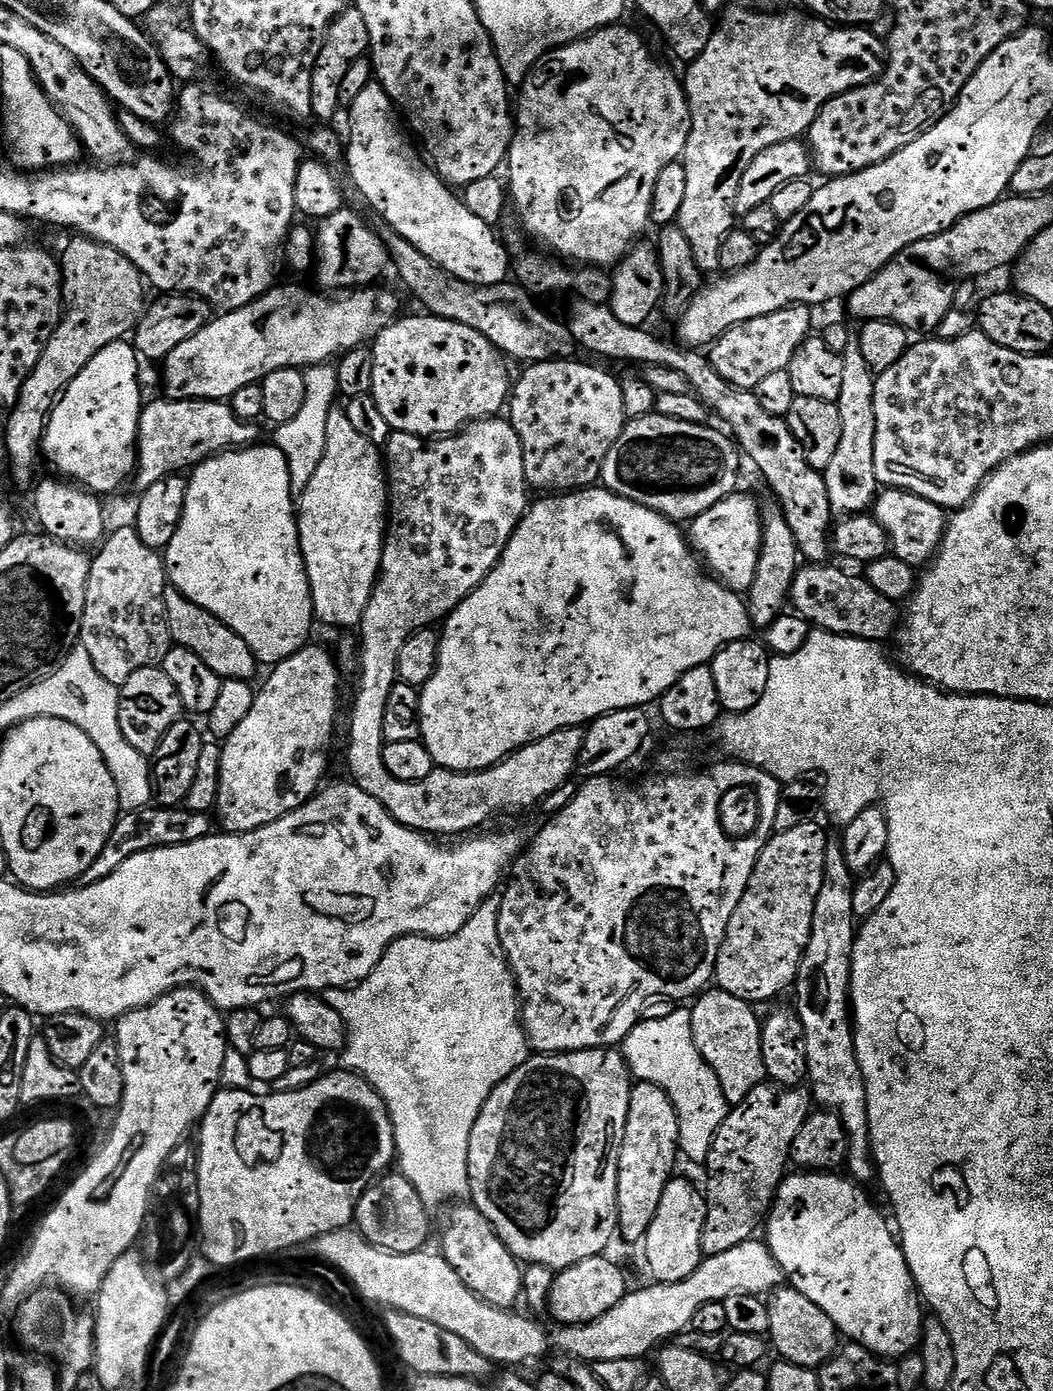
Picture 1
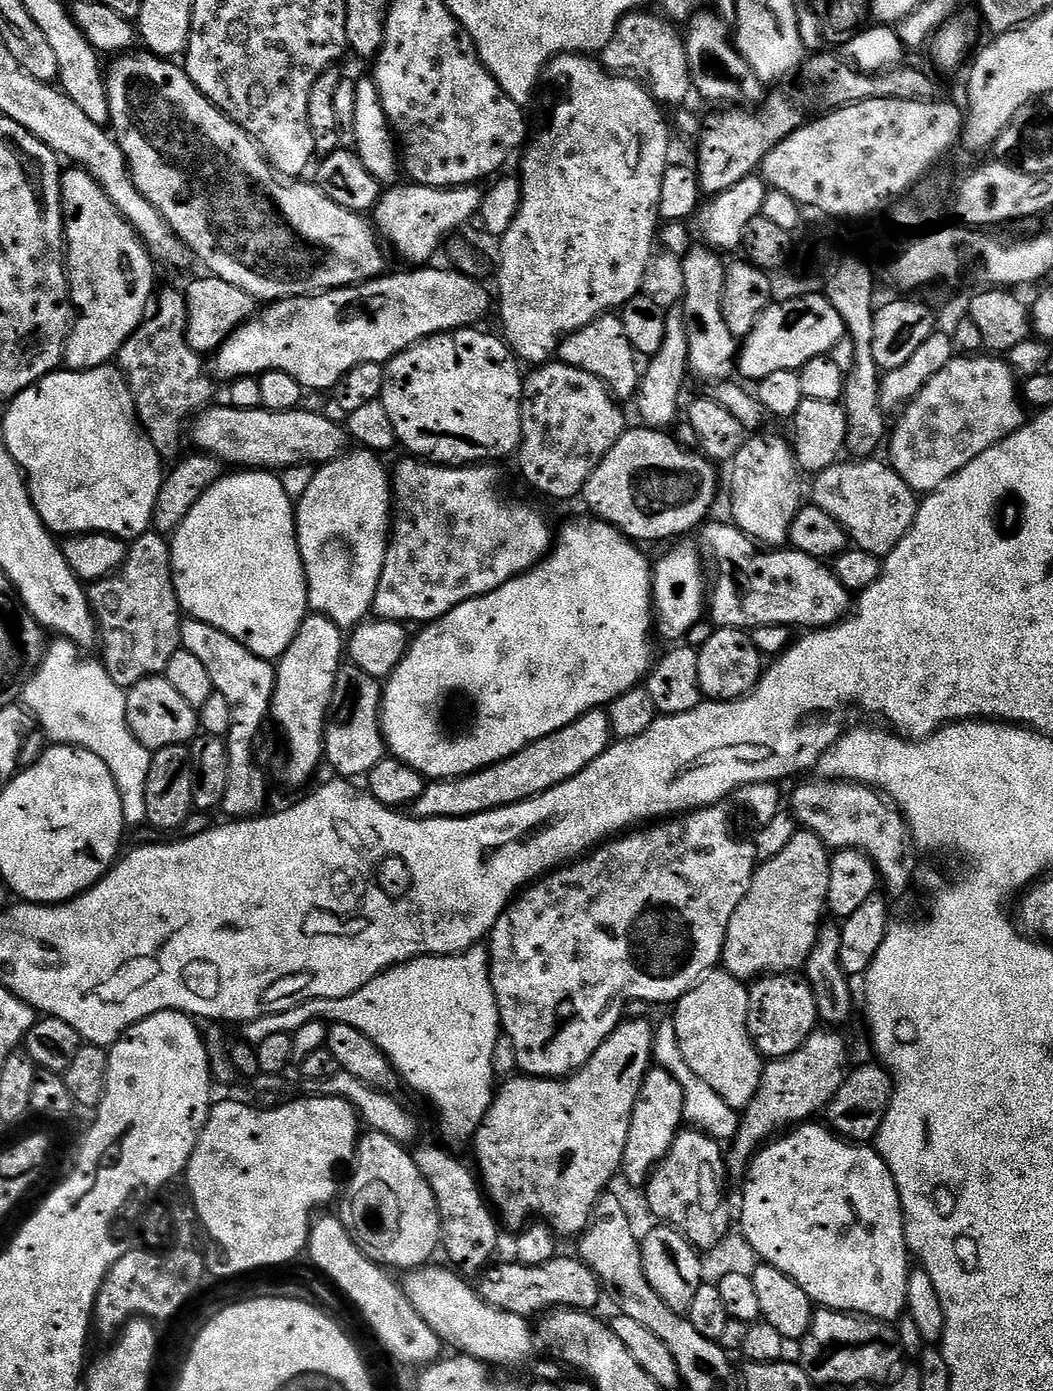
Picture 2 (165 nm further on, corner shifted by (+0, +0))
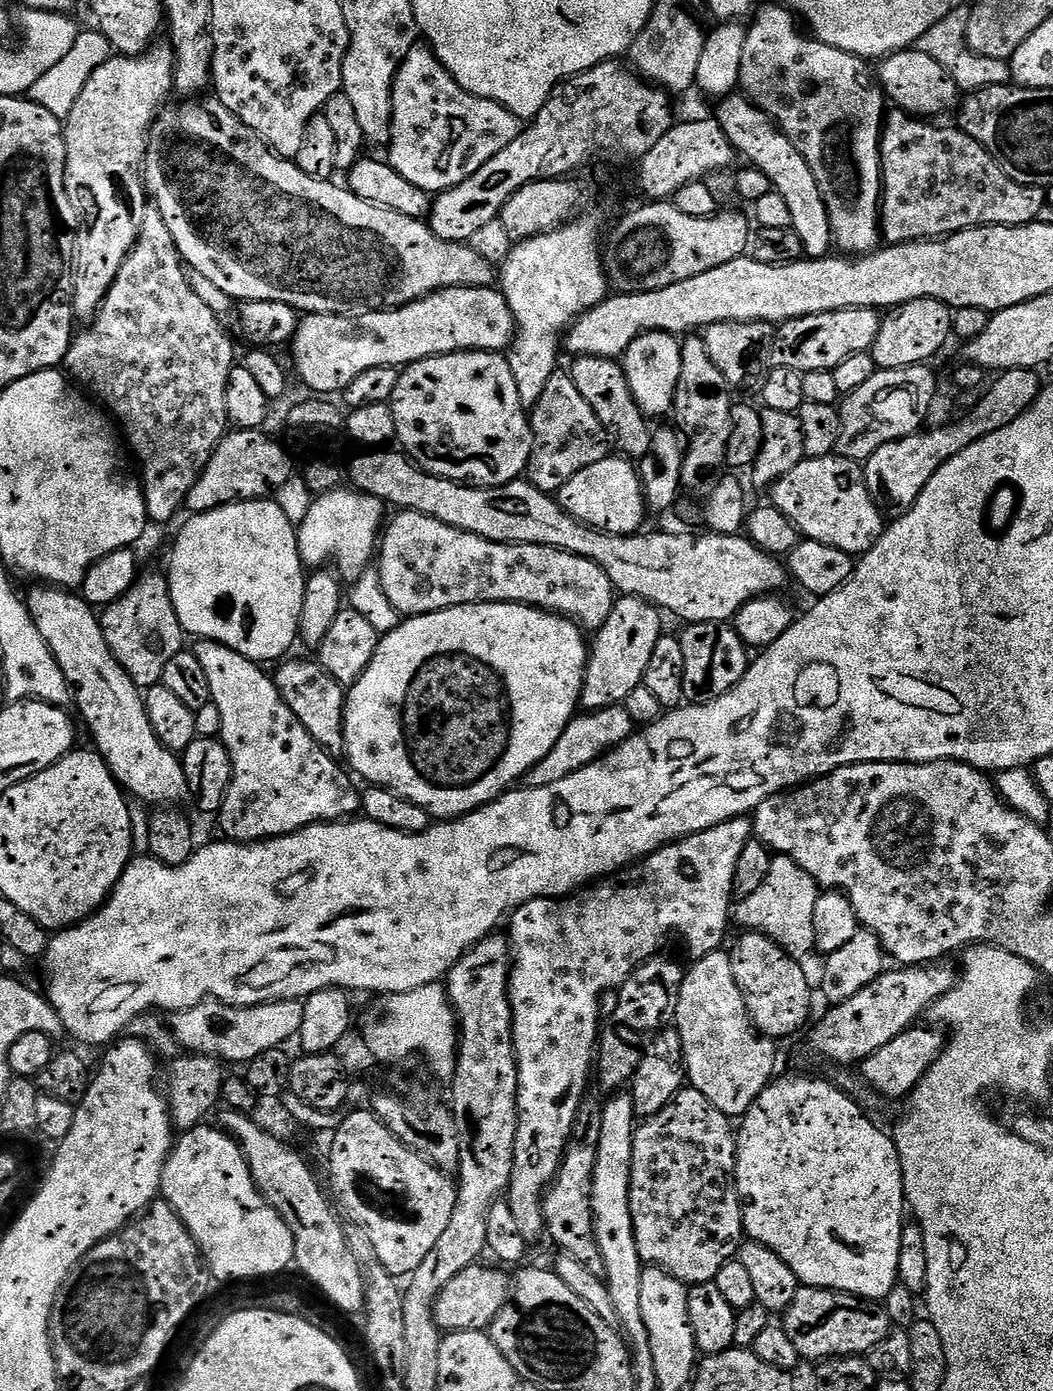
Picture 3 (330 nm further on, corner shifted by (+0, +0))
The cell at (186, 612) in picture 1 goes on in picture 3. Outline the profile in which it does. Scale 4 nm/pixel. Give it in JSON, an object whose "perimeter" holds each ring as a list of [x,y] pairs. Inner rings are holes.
{"perimeter":[[[213,640],[195,641],[194,651],[198,662],[202,666],[202,670],[206,670],[206,678],[210,681],[210,694],[212,695],[212,703],[218,706],[219,712],[222,713],[222,730],[218,739],[226,746],[226,750],[230,754],[230,762],[232,763],[232,781],[230,782],[230,790],[226,794],[226,798],[222,802],[218,819],[220,819],[220,828],[225,837],[229,840],[235,840],[237,844],[254,844],[265,840],[273,840],[279,836],[289,836],[298,830],[302,830],[311,824],[321,822],[331,822],[334,820],[347,820],[355,817],[362,808],[362,792],[358,787],[357,781],[346,771],[345,765],[340,764],[333,753],[325,750],[318,742],[314,742],[314,738],[302,726],[302,722],[298,718],[294,718],[294,714],[290,710],[290,706],[280,697],[280,691],[276,685],[275,679],[271,675],[268,676],[263,672],[261,665],[255,660],[246,658],[242,654],[238,654],[234,650],[230,650],[230,646],[219,644]]]}

